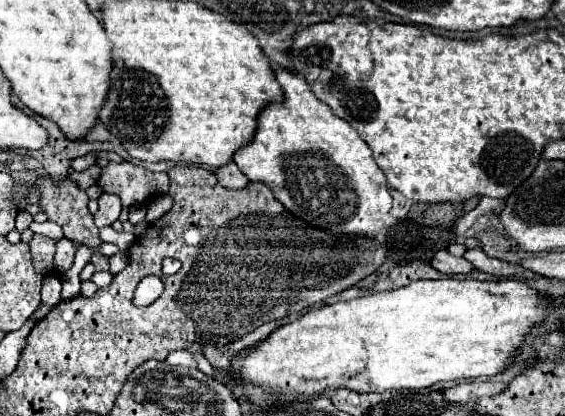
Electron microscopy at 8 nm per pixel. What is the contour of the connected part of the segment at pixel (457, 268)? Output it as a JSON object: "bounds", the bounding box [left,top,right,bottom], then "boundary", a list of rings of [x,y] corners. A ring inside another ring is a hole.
{"bounds":[429,250,473,274],"boundary":[[[439,250],[431,262],[429,262],[435,270],[443,272],[443,274],[469,274],[473,270],[473,266],[465,260],[465,258],[457,258],[453,254],[449,254],[447,250]]]}

